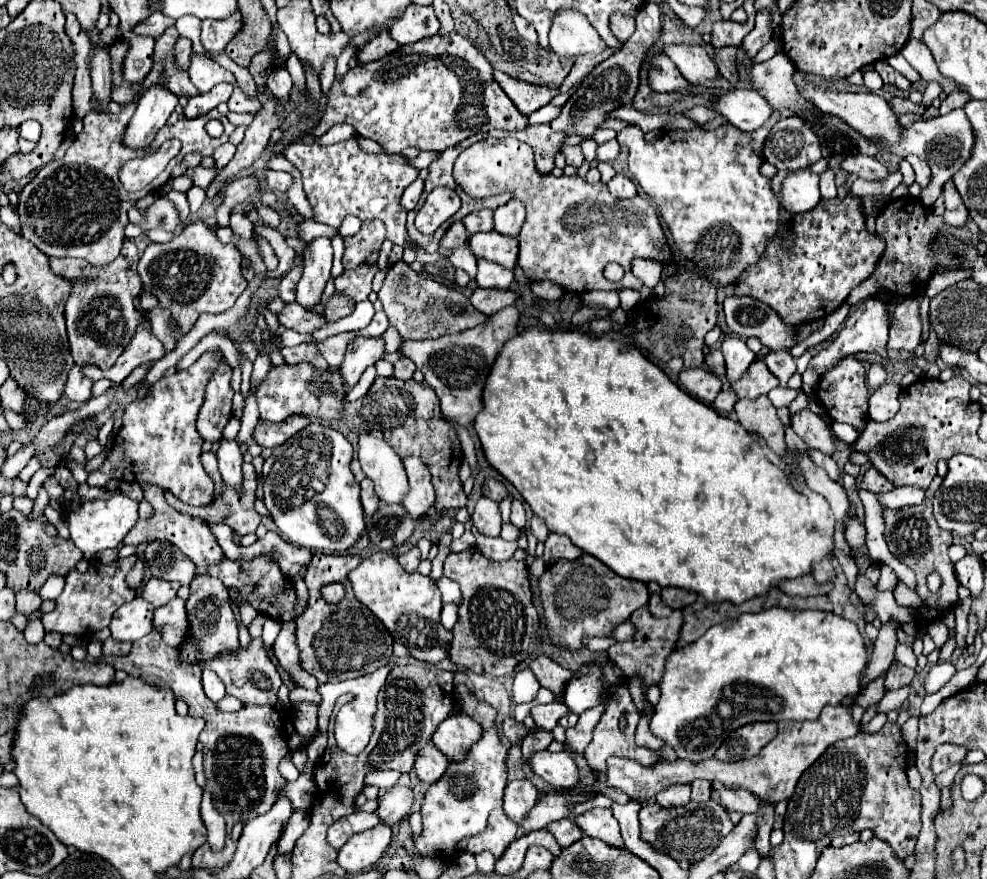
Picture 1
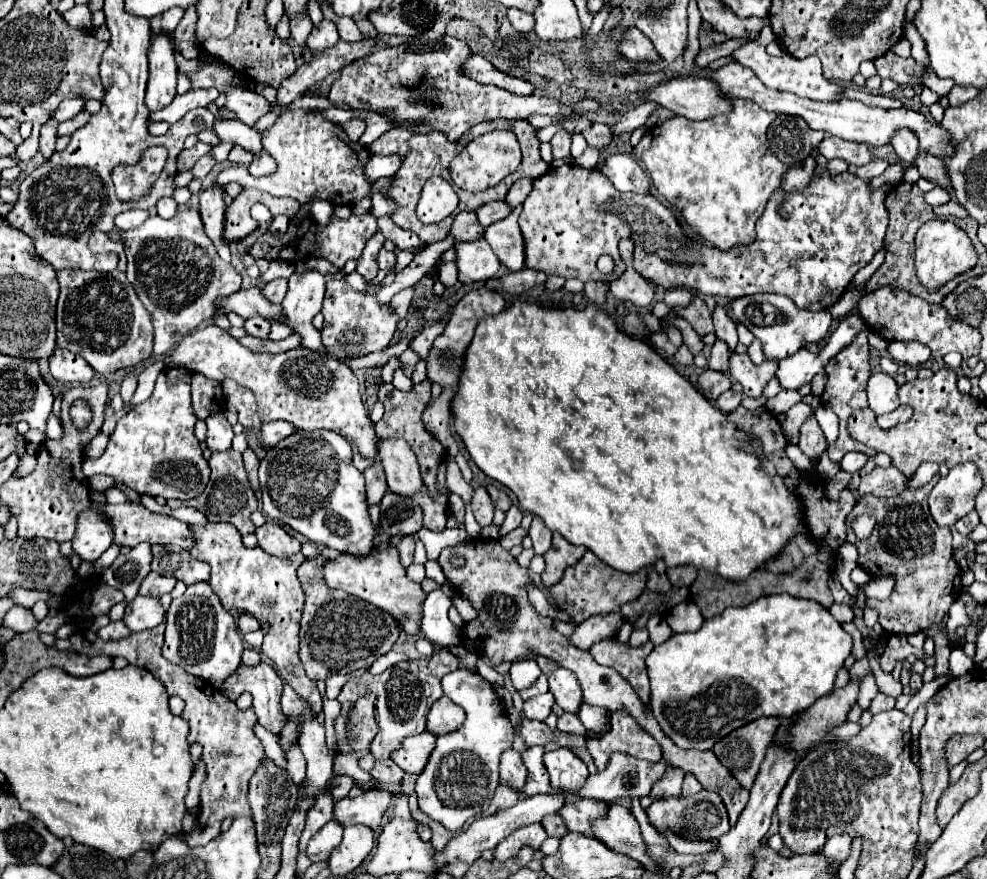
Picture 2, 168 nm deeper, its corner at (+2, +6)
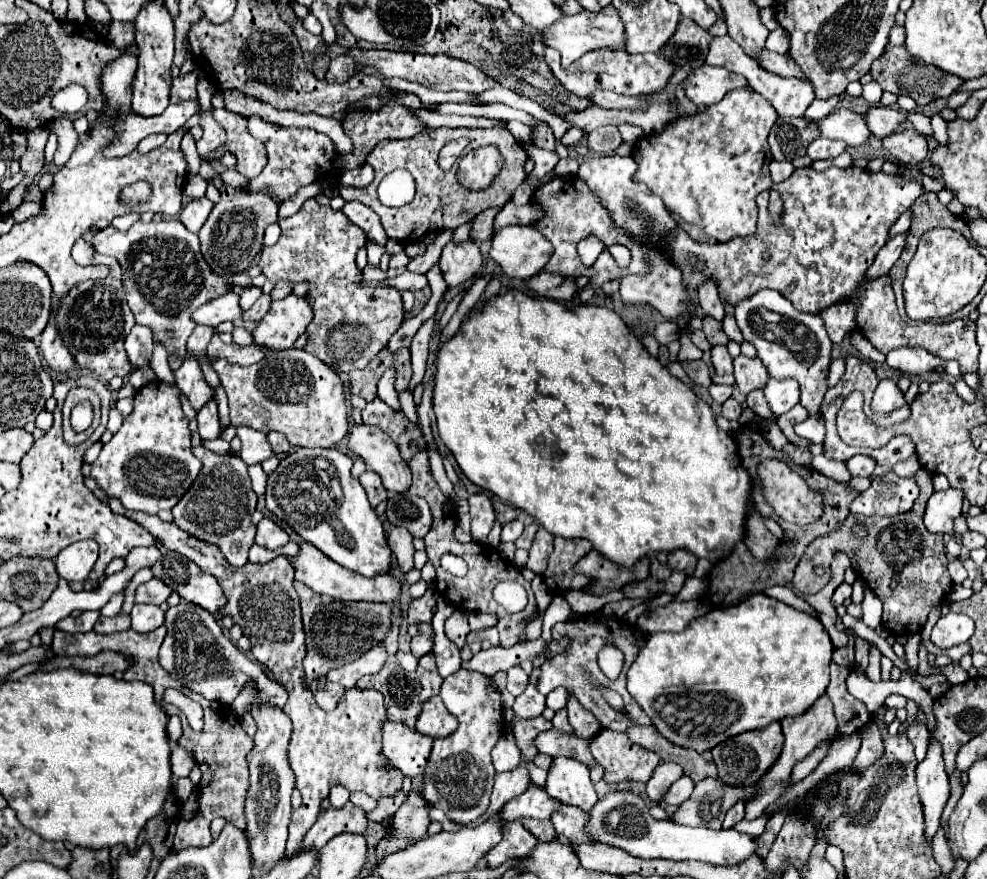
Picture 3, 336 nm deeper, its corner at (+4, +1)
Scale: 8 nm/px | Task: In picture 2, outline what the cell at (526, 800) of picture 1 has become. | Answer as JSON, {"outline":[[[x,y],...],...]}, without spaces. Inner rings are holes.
{"outline":[[[507,750],[505,754],[501,754],[499,770],[501,770],[501,784],[513,786],[513,790],[517,790],[523,796],[527,770],[521,760],[521,754],[517,750]]]}

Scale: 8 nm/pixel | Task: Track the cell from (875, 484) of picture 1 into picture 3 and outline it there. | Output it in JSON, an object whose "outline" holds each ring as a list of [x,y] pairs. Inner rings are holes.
{"outline":[[[885,473],[873,477],[873,483],[867,491],[859,493],[851,505],[853,515],[881,515],[891,517],[907,513],[913,507],[913,501],[919,495],[915,479],[901,479],[895,473]]]}

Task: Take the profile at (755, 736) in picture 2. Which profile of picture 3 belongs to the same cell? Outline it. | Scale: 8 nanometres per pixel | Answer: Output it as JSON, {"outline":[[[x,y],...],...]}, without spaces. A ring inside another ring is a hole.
{"outline":[[[775,721],[763,729],[757,731],[747,731],[741,735],[735,735],[711,749],[715,765],[719,769],[719,779],[727,785],[753,785],[757,783],[771,763],[779,757],[779,751],[783,749],[783,733],[781,733],[781,723]]]}

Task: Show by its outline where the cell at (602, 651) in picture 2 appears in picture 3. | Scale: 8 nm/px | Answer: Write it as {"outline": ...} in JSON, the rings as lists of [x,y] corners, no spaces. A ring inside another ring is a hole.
{"outline":[[[599,609],[599,611],[593,613],[593,615],[585,615],[585,617],[579,617],[579,619],[565,621],[565,623],[557,623],[557,625],[553,627],[553,639],[559,641],[559,639],[563,639],[563,637],[569,639],[569,647],[567,647],[563,653],[555,655],[551,661],[547,661],[547,663],[541,665],[541,679],[539,679],[539,685],[537,685],[537,687],[539,687],[539,693],[549,695],[557,685],[565,685],[567,691],[573,693],[573,695],[579,699],[579,703],[581,703],[583,707],[587,707],[589,711],[593,711],[595,717],[601,721],[601,725],[603,725],[605,729],[609,729],[609,731],[625,733],[625,731],[627,731],[629,727],[633,727],[633,725],[651,725],[651,719],[643,713],[643,709],[635,703],[635,699],[633,699],[633,697],[629,695],[629,691],[625,689],[625,683],[627,683],[625,673],[627,673],[627,669],[631,667],[631,663],[633,663],[633,659],[635,659],[635,653],[639,653],[641,643],[645,641],[647,635],[645,635],[645,633],[641,635],[641,631],[635,629],[633,625],[629,625],[627,621],[617,619],[617,617],[609,617],[609,615],[605,615],[605,613]],[[609,639],[611,639],[611,643],[613,643],[615,647],[619,647],[619,649],[623,651],[623,655],[625,655],[623,671],[621,671],[621,675],[619,675],[615,681],[609,681],[609,679],[601,673],[601,669],[597,667],[597,653],[599,653],[599,649],[601,649],[605,643],[609,643]],[[603,687],[609,687],[609,689],[617,691],[617,693],[623,697],[623,711],[615,711],[615,709],[603,699],[603,695],[601,695],[601,689],[603,689]]]}

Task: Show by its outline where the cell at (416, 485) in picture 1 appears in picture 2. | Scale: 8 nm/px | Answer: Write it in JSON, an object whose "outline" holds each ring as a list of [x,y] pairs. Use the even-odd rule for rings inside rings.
{"outline":[[[383,440],[379,444],[379,458],[387,474],[387,486],[391,492],[401,496],[413,496],[423,486],[423,478],[419,472],[417,458],[411,446],[401,440]]]}

